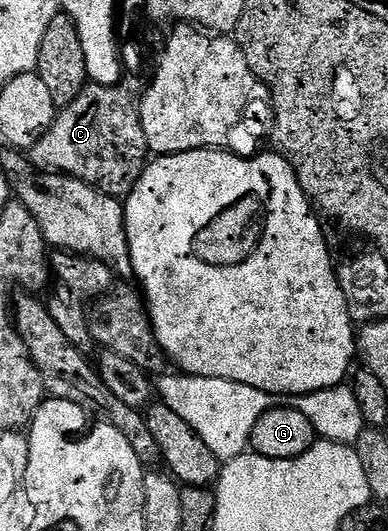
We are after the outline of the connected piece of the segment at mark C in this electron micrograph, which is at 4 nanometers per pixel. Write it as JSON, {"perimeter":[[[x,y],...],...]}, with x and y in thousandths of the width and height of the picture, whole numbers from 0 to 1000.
{"perimeter":[[[227,154],[186,194],[144,215],[137,235],[75,281],[75,305],[111,326],[186,330],[222,345],[263,348],[276,365],[325,371],[363,333],[384,305],[379,252],[358,218],[351,181],[314,171],[314,162],[273,164],[258,156]]]}

